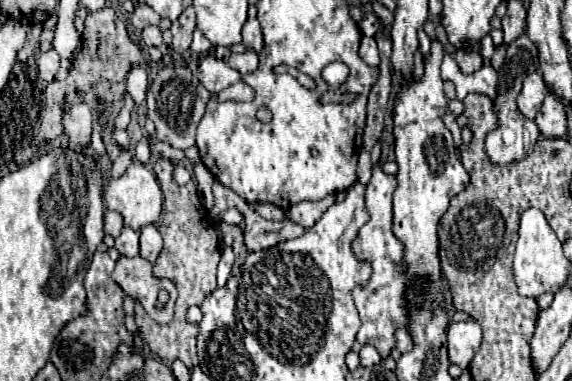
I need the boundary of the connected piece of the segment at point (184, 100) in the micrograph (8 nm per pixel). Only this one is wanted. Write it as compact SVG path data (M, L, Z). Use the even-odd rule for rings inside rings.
M188 67L160 69L146 93L148 117L156 125L156 139L164 141L176 149L182 149L182 151L196 145L196 139L194 139L196 127L204 115L208 99L210 99L210 93L206 91L206 87L202 83L198 83L196 75Z

